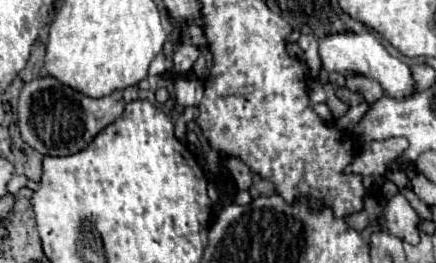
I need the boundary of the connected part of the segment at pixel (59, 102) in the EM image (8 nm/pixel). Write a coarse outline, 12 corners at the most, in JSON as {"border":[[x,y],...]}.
{"border":[[53,77],[25,83],[21,139],[43,155],[73,155],[123,113]]}

